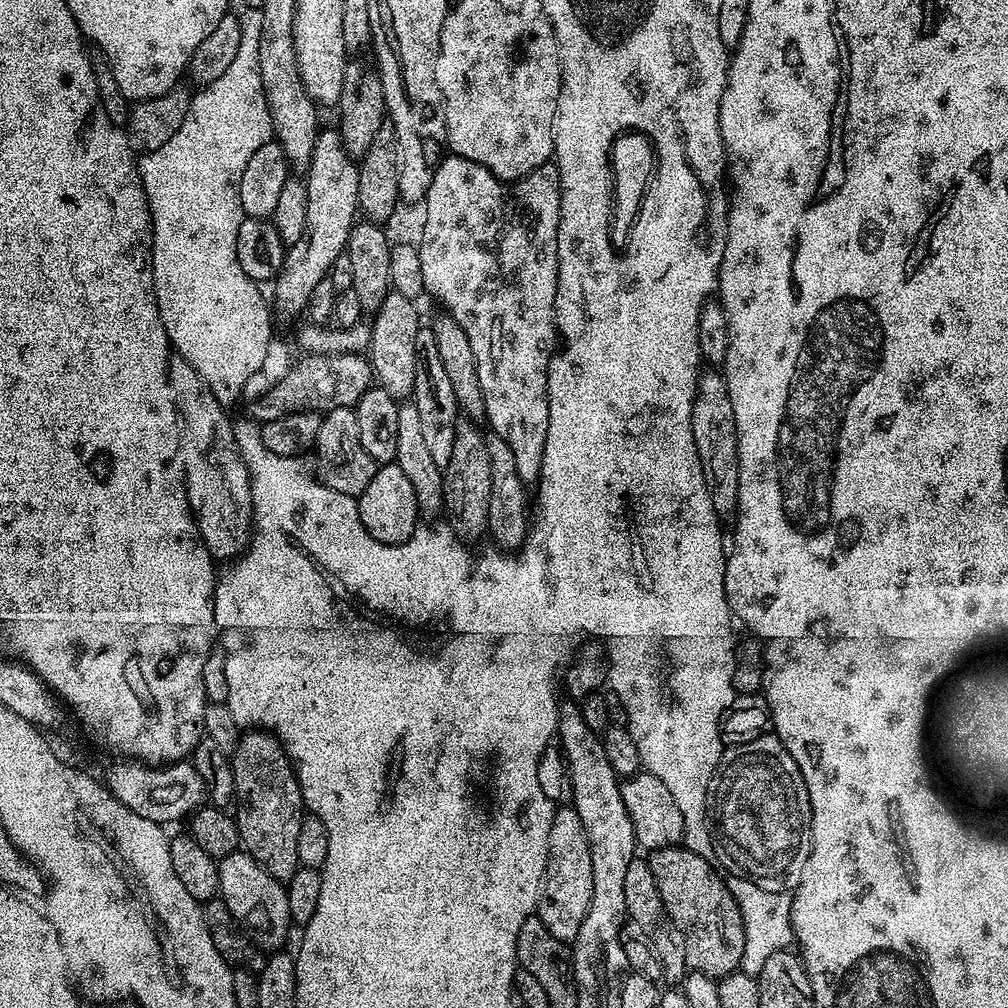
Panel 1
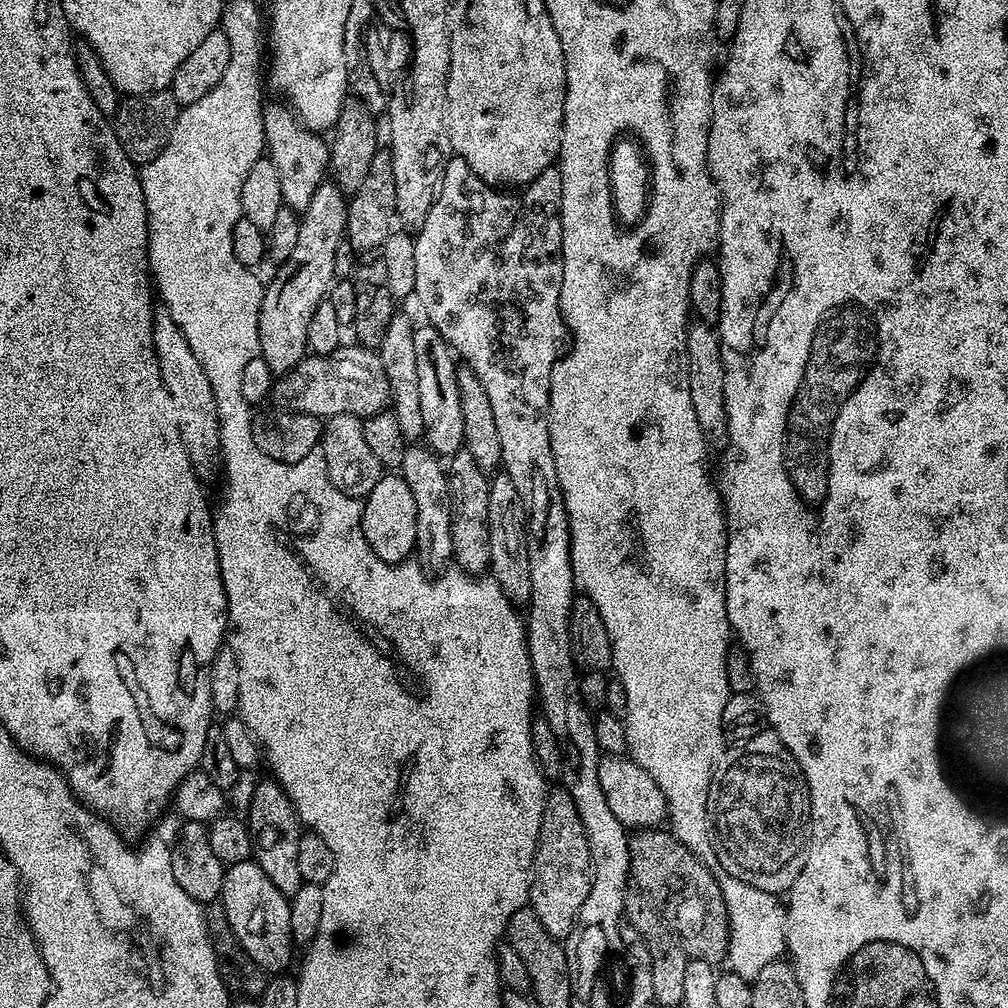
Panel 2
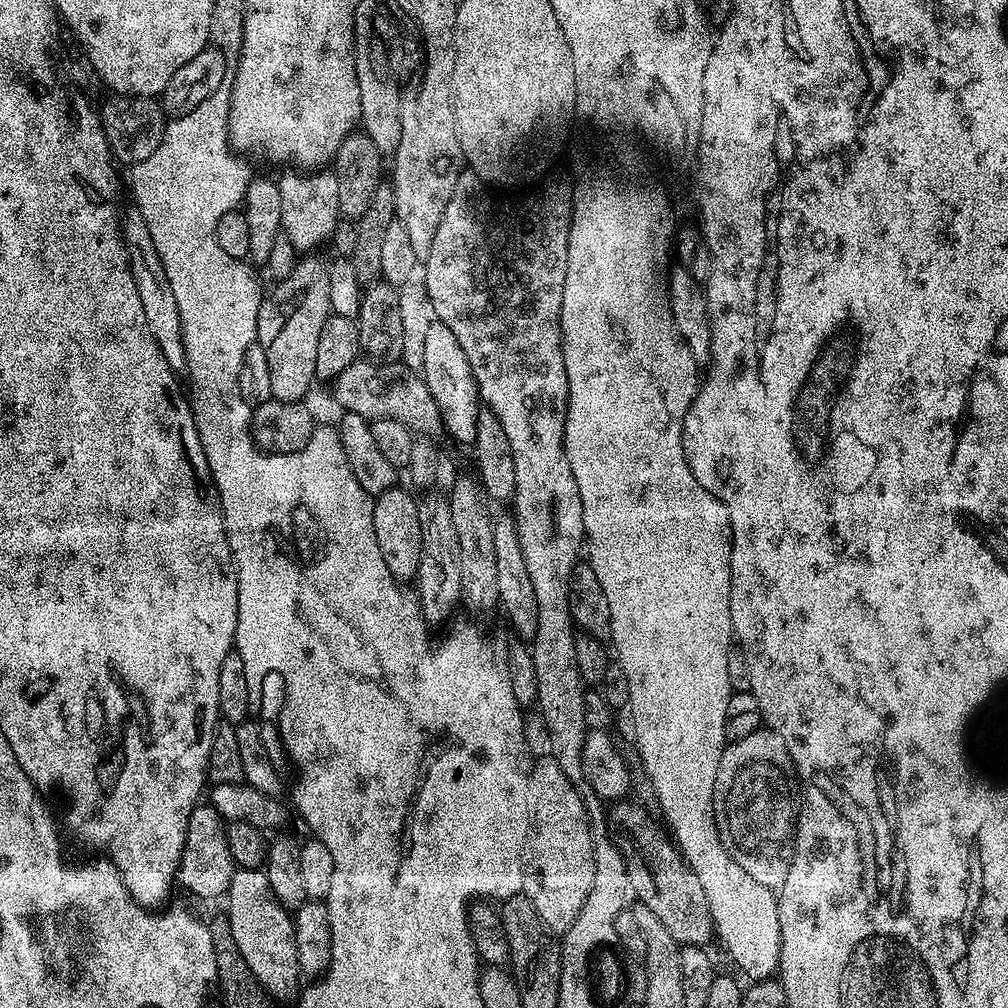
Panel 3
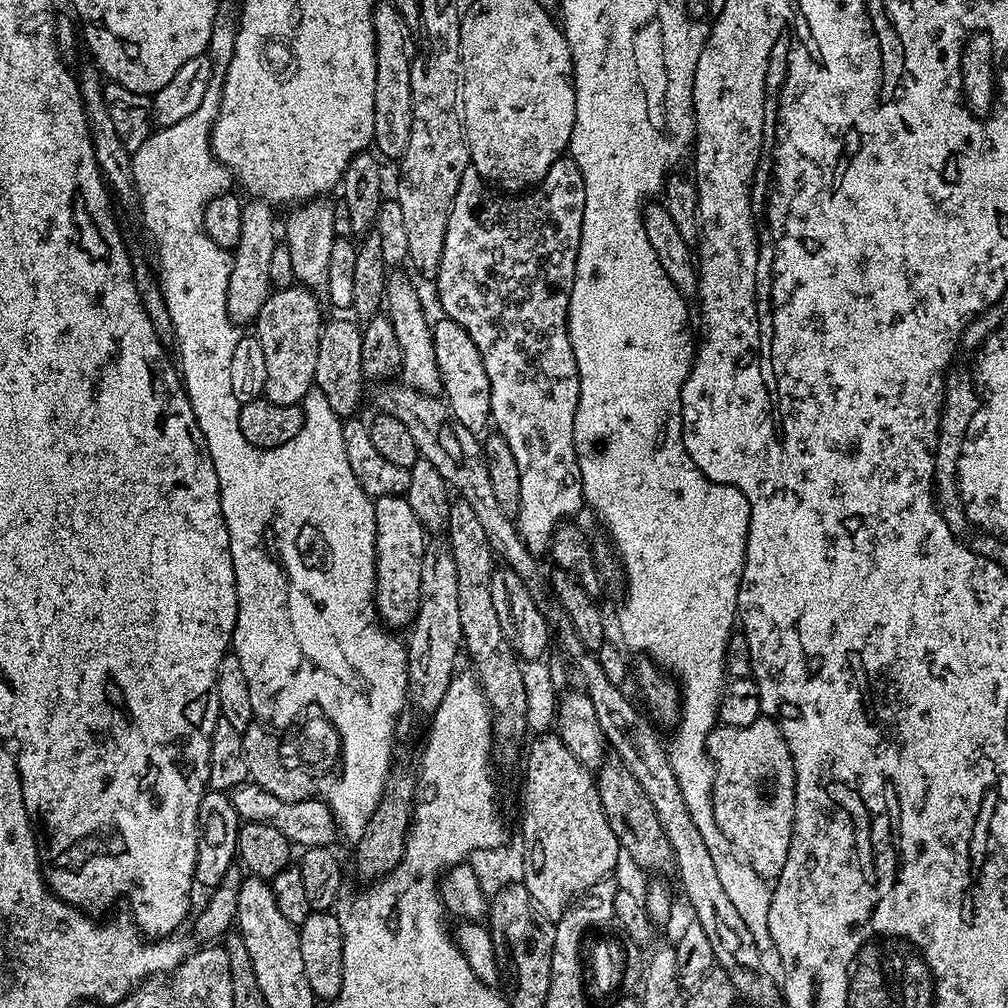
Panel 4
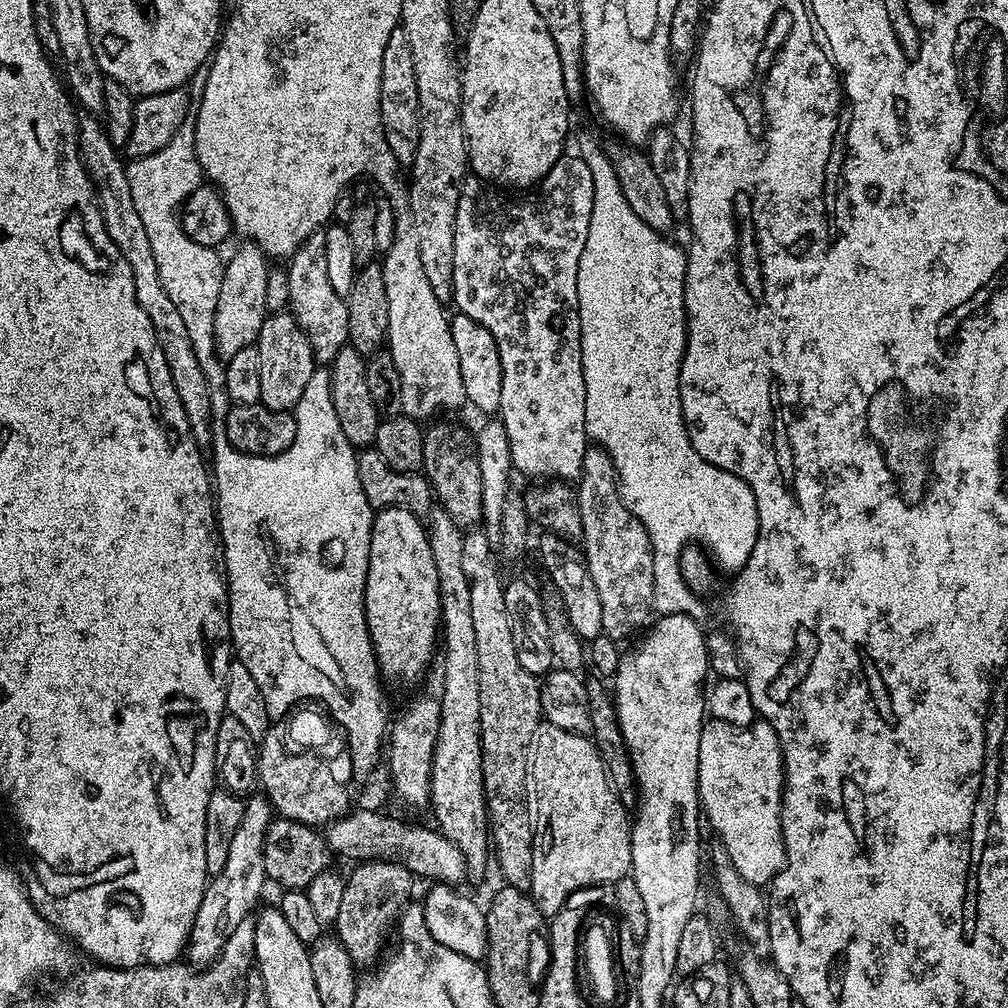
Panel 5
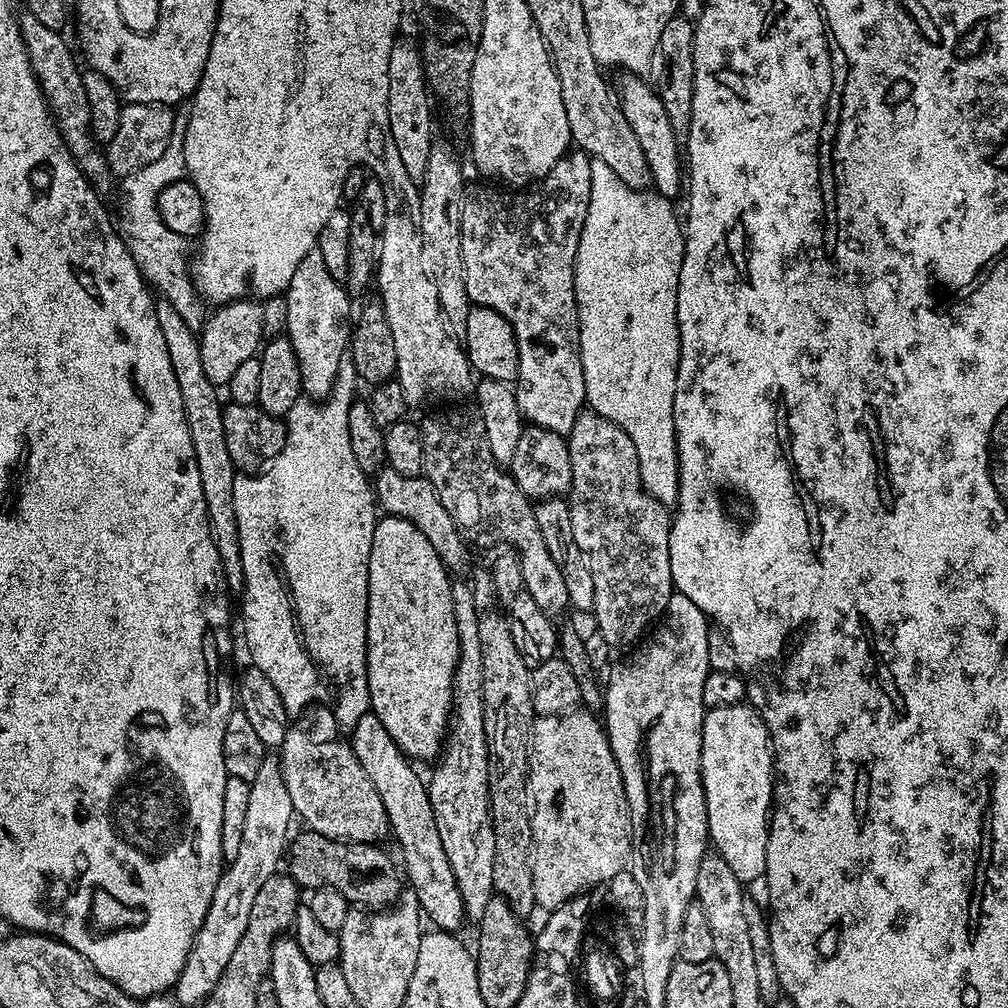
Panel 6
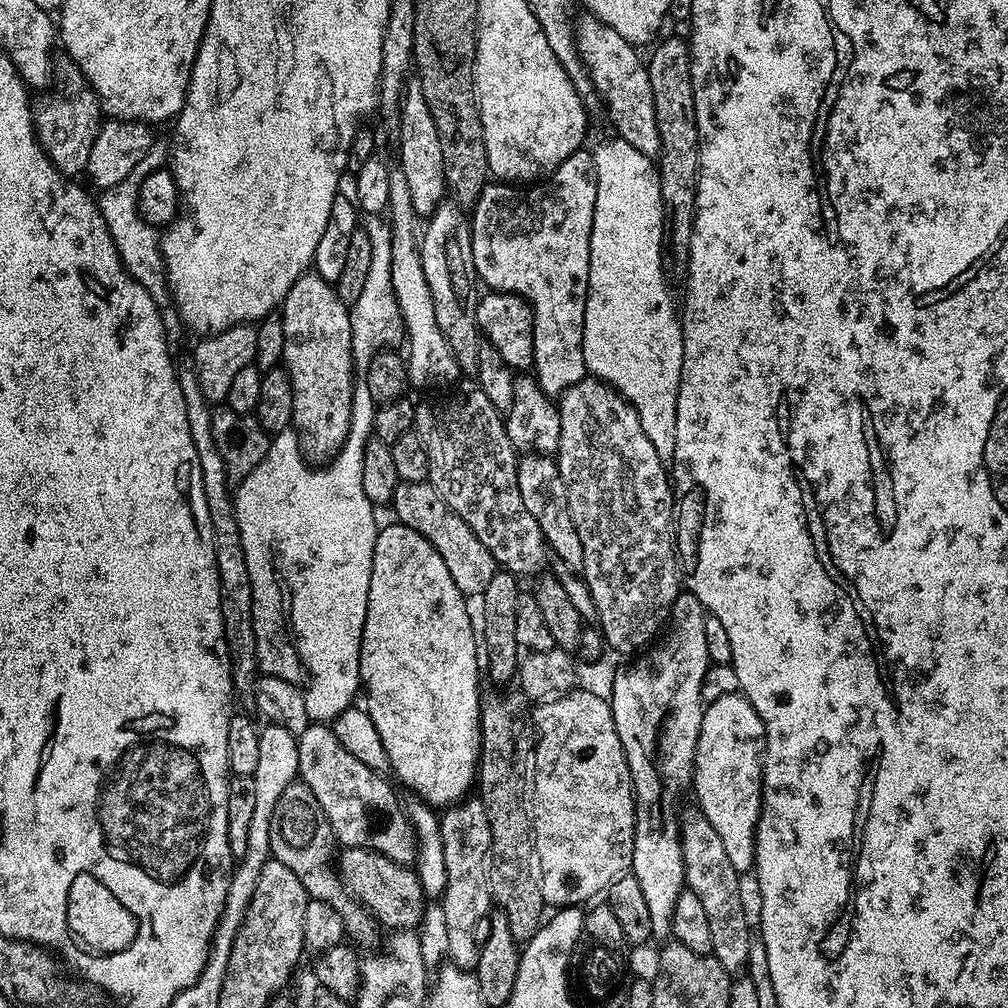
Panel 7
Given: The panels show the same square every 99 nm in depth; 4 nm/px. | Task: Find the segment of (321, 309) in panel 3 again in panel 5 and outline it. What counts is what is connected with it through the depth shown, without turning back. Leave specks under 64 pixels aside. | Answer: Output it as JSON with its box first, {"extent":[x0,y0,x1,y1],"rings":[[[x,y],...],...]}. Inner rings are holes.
{"extent":[254,310,318,412],"rings":[[[288,310],[265,315],[262,330],[254,346],[260,355],[262,377],[260,403],[270,410],[292,412],[302,398],[302,390],[306,390],[306,382],[310,382],[310,374],[314,374],[318,367],[302,326],[298,326],[298,322]]]}

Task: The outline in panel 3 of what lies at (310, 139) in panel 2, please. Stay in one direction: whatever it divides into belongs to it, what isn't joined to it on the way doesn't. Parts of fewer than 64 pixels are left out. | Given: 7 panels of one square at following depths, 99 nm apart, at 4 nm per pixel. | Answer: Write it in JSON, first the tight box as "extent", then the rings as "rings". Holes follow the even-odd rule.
{"extent":[279,170,340,254],"rings":[[[288,170],[284,177],[279,177],[282,194],[282,234],[296,248],[297,253],[304,254],[307,248],[316,248],[327,241],[335,230],[340,216],[338,206],[338,178],[332,170]]]}

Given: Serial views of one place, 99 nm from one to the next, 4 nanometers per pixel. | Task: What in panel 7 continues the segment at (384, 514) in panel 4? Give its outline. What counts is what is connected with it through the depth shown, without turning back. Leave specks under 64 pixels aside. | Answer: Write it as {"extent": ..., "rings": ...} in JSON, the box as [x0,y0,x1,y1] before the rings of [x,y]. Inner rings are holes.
{"extent":[360,522,482,806],"rings":[[[391,522],[379,529],[376,533],[376,541],[374,542],[374,566],[370,570],[370,594],[368,595],[368,605],[366,606],[366,626],[362,630],[362,642],[360,643],[360,679],[366,682],[366,692],[368,688],[368,704],[366,703],[366,710],[370,714],[370,718],[374,722],[374,727],[377,728],[378,734],[382,738],[382,746],[386,746],[386,754],[388,755],[388,768],[391,771],[396,771],[395,779],[405,784],[406,787],[412,791],[419,799],[423,800],[425,804],[433,806],[451,806],[460,803],[469,795],[468,792],[473,791],[474,785],[478,780],[478,769],[480,766],[480,705],[482,703],[482,691],[480,692],[480,674],[482,678],[482,656],[478,651],[476,653],[476,646],[478,650],[478,632],[474,627],[472,629],[472,616],[468,613],[469,601],[460,593],[458,586],[454,586],[454,578],[450,578],[450,570],[446,570],[446,562],[442,562],[442,554],[438,554],[438,550],[434,550],[434,546],[430,546],[430,542],[426,538],[422,538],[422,534],[418,534],[418,530],[414,530],[410,526],[401,524],[399,522]]]}

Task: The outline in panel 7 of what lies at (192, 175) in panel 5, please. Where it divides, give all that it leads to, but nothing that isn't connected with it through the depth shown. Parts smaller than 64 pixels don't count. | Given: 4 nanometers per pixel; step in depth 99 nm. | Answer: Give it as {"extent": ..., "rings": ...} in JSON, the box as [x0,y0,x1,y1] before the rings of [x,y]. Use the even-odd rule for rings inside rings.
{"extent":[98,143,172,306],"rings":[[[153,143],[152,149],[138,162],[138,166],[122,182],[114,182],[114,186],[103,189],[99,193],[98,203],[102,218],[108,222],[108,233],[116,244],[116,249],[120,255],[120,260],[124,263],[124,268],[132,275],[146,290],[146,294],[152,296],[152,300],[158,306],[172,304],[172,290],[168,282],[168,275],[164,269],[164,259],[160,249],[160,236],[157,229],[140,217],[138,210],[138,190],[142,186],[142,178],[146,174],[156,172],[165,167],[170,156],[170,148],[167,143]]]}

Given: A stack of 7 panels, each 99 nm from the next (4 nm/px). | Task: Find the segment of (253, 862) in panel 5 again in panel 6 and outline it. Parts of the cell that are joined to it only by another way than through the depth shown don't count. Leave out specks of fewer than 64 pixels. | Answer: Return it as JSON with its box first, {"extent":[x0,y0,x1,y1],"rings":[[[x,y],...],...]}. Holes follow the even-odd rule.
{"extent":[174,755,294,1005],"rings":[[[265,755],[258,775],[250,782],[250,802],[246,809],[246,822],[242,825],[242,842],[234,862],[225,867],[220,874],[218,886],[214,886],[214,898],[210,898],[210,910],[190,946],[186,966],[174,985],[174,999],[177,1005],[203,1005],[205,998],[218,986],[218,978],[226,970],[230,957],[242,934],[246,934],[246,922],[250,922],[250,906],[254,897],[262,890],[266,878],[277,875],[286,845],[290,840],[288,827],[294,821],[290,794],[286,794],[286,782],[282,778],[279,759],[275,755]]]}

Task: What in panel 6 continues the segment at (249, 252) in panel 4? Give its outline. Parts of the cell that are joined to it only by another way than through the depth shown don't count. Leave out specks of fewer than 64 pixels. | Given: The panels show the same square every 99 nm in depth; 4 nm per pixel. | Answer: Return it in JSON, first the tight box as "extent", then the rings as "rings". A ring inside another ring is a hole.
{"extent":[199,298,266,386],"rings":[[[241,298],[221,304],[216,312],[207,317],[203,328],[199,329],[200,349],[202,350],[202,366],[206,369],[206,378],[217,386],[227,386],[230,377],[246,362],[246,358],[256,356],[266,337],[262,326],[262,307],[255,299]]]}

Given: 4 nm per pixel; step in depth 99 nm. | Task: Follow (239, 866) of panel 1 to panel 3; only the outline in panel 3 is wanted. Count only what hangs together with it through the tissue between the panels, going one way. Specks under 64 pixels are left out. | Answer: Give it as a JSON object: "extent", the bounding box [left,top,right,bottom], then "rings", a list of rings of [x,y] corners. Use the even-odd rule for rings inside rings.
{"extent":[226,867,302,1000],"rings":[[[237,867],[232,872],[232,885],[228,887],[226,915],[234,942],[246,958],[246,966],[254,970],[254,978],[268,991],[269,997],[288,1000],[301,991],[302,973],[298,966],[298,946],[294,942],[293,917],[289,909],[276,900],[268,881],[267,871],[260,868]]]}

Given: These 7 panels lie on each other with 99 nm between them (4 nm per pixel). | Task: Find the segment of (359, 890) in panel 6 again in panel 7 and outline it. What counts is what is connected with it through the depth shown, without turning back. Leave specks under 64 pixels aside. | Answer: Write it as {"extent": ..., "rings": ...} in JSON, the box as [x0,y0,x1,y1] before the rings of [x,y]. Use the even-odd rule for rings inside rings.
{"extent":[338,848,426,930],"rings":[[[344,848],[341,853],[340,860],[338,856],[338,871],[344,887],[351,892],[352,896],[354,896],[383,927],[385,924],[388,930],[415,929],[417,927],[415,924],[424,916],[424,903],[426,903],[422,884],[417,878],[415,871],[413,871],[411,867],[394,863],[390,858],[378,854],[370,848]]]}

